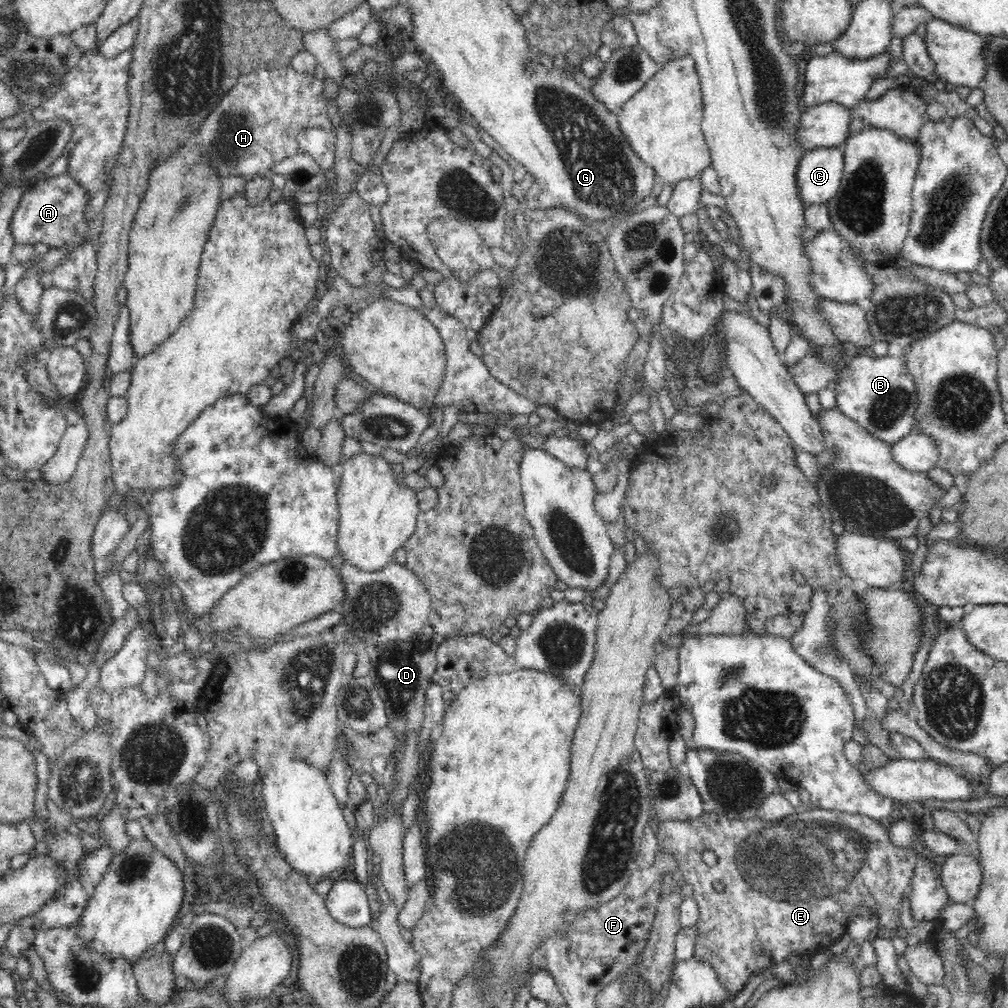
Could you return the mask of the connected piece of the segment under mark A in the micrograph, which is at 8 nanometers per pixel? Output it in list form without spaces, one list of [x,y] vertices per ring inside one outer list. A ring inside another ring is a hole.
[[[66,172],[49,179],[40,177],[35,187],[22,196],[12,216],[12,237],[17,243],[34,245],[36,242],[43,242],[50,249],[62,248],[65,255],[74,252],[87,241],[94,241],[96,245],[97,239],[90,239],[89,220],[84,216],[91,196],[92,194],[86,193],[86,189],[80,187],[80,183]]]

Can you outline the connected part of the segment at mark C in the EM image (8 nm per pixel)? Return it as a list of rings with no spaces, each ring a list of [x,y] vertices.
[[[843,146],[805,152],[796,172],[796,185],[804,206],[827,203],[834,198],[840,188],[844,166]]]

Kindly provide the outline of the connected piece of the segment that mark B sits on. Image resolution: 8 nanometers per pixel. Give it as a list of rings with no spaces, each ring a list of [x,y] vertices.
[[[856,351],[840,372],[838,384],[834,386],[838,410],[848,418],[860,423],[870,435],[887,443],[895,443],[911,433],[916,419],[918,395],[914,379],[908,373],[904,354],[898,358],[885,355],[881,358],[870,357]]]

